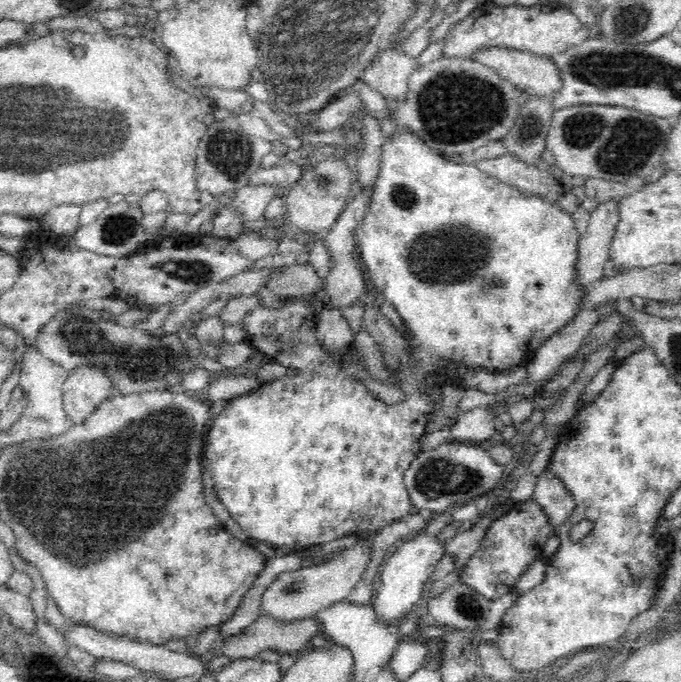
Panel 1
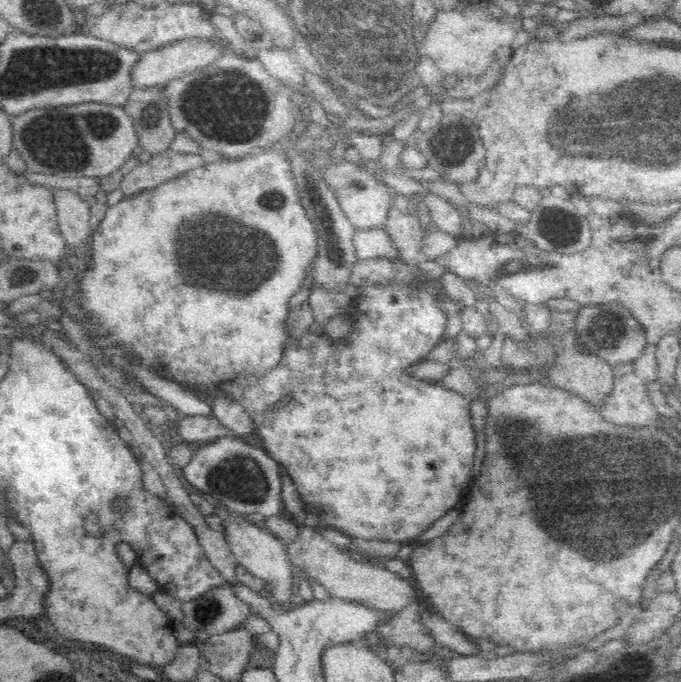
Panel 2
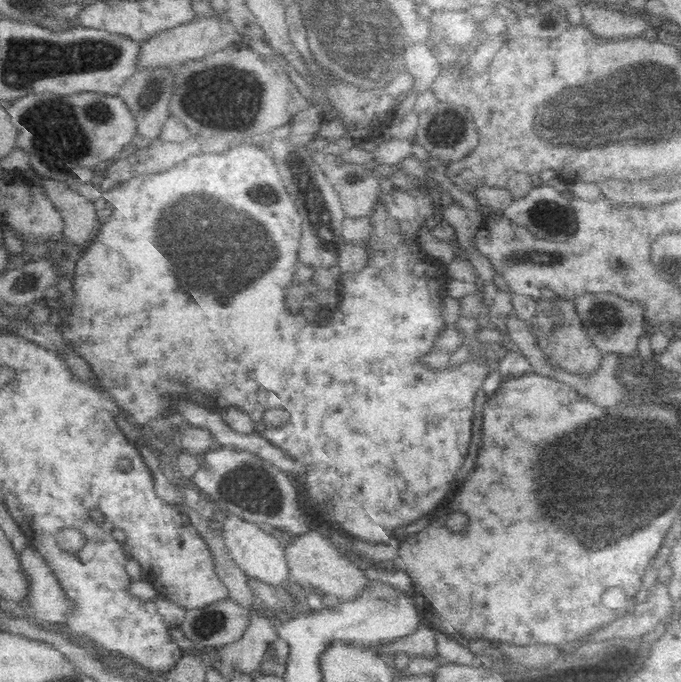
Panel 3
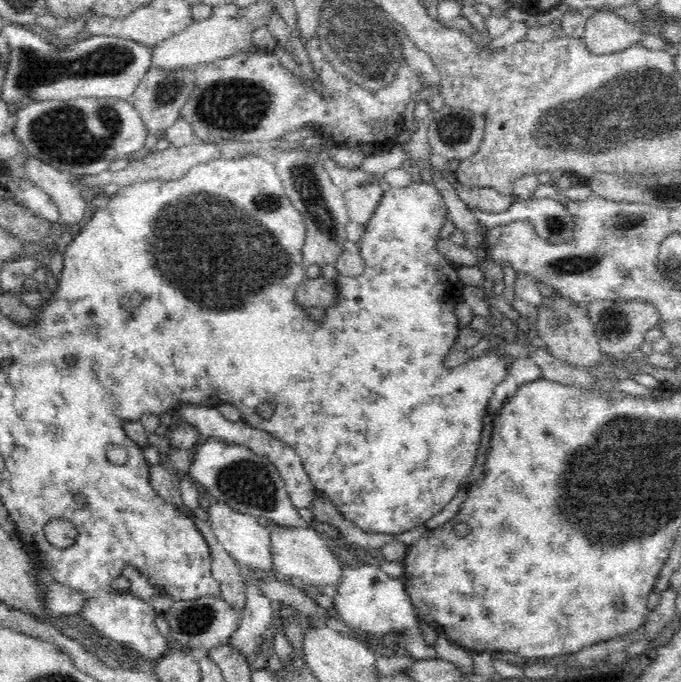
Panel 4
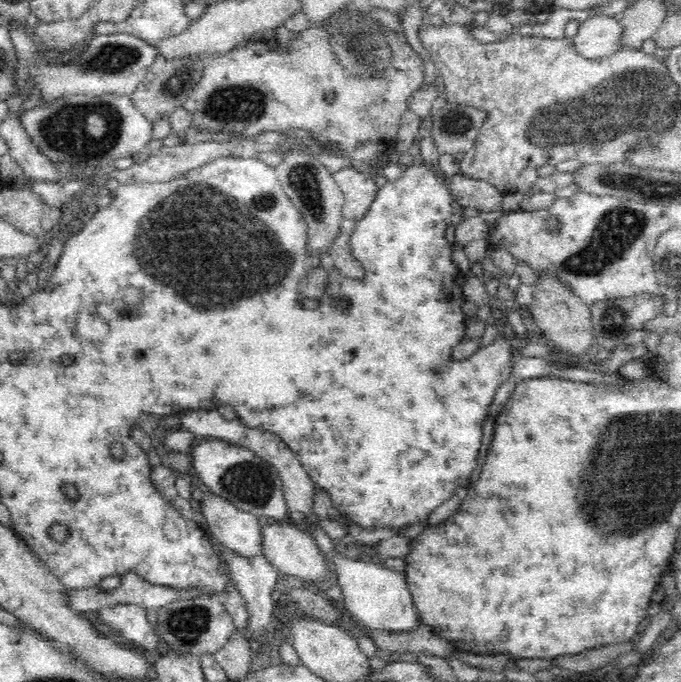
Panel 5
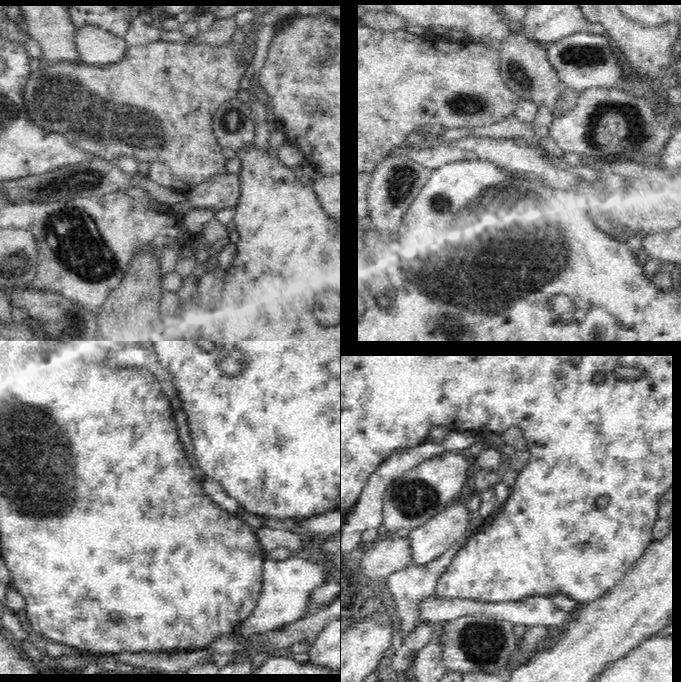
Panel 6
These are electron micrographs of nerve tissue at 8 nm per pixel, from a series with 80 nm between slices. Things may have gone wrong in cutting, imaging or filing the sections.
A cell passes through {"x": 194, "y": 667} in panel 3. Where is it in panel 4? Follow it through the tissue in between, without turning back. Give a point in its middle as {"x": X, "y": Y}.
{"x": 180, "y": 669}

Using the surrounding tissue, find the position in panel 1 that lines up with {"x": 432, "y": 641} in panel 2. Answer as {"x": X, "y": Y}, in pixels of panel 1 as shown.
{"x": 248, "y": 641}

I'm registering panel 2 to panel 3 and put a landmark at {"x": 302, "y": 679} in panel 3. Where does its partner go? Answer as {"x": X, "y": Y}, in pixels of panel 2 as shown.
{"x": 295, "y": 671}

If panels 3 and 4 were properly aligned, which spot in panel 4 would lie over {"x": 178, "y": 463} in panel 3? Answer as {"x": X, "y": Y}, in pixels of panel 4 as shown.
{"x": 171, "y": 455}

